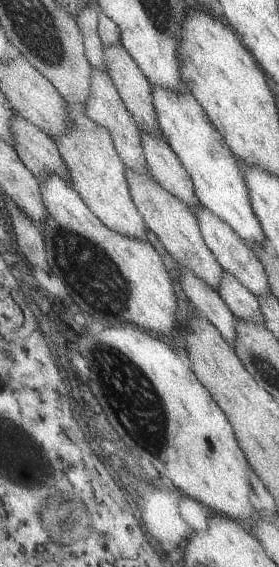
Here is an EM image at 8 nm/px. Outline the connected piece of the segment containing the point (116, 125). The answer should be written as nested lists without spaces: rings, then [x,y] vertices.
[[[92,70],[90,94],[85,104],[85,116],[97,126],[101,126],[109,132],[115,150],[120,155],[126,169],[133,170],[137,174],[149,174],[142,150],[141,131],[121,101],[116,87],[106,72]]]

